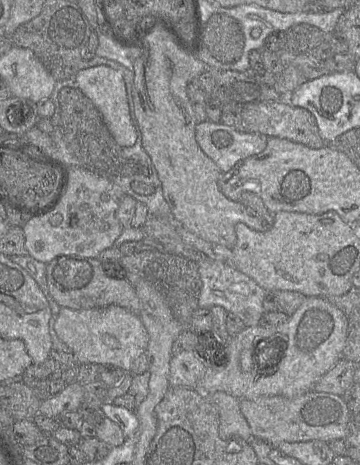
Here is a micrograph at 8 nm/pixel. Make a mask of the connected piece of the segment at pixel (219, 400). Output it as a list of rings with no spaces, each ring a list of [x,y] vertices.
[[[222,391],[212,393],[208,397],[219,413],[221,438],[241,438],[246,441],[253,438],[248,422],[240,411],[239,399]]]

